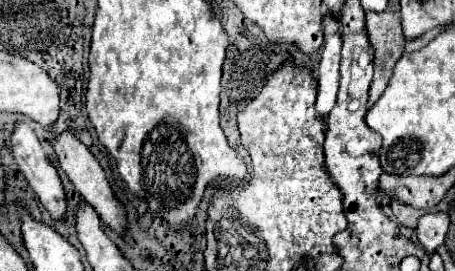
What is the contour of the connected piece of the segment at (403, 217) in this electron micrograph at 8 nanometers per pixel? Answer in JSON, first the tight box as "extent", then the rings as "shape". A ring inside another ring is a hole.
{"extent":[390,200,422,228],"shape":[[[396,200],[390,204],[390,208],[392,208],[392,212],[394,212],[394,216],[396,216],[398,224],[408,226],[408,228],[416,226],[416,218],[420,218],[420,216],[422,216],[422,210],[414,210],[414,208],[406,206],[406,204],[398,204]]]}

